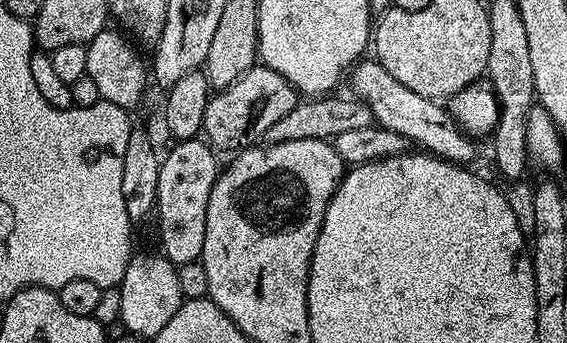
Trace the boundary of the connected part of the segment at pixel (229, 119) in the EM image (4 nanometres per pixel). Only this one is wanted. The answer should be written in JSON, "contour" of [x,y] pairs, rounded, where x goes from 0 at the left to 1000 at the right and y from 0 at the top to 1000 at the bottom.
{"contour":[[[453,181],[441,204],[434,204],[434,216],[427,216],[427,227],[420,227],[420,239],[369,277],[356,385],[365,417],[372,420],[376,434],[416,431],[409,437],[429,437],[450,423],[464,402],[469,379],[476,379],[476,367],[483,367],[483,356],[494,353],[501,335],[511,332],[511,321],[519,321],[524,297],[526,271],[515,254],[515,242],[504,227],[497,227],[497,216],[490,216],[490,204],[476,204],[469,190]]]}

